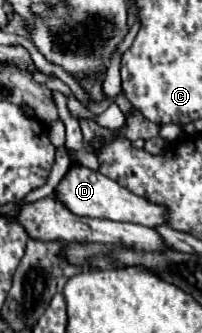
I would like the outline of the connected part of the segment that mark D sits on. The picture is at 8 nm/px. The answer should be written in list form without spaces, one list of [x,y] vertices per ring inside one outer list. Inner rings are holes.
[[[73,164],[67,174],[61,178],[61,182],[55,186],[55,198],[69,208],[77,216],[91,216],[91,218],[107,218],[107,220],[117,220],[117,222],[133,222],[133,224],[143,224],[143,226],[159,226],[165,224],[165,206],[157,206],[147,202],[145,198],[135,196],[121,184],[117,184],[111,178],[105,178],[101,172],[89,170],[85,166]]]

